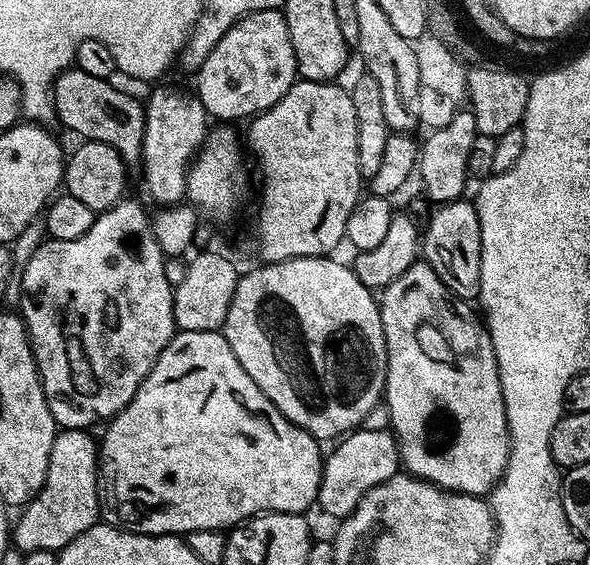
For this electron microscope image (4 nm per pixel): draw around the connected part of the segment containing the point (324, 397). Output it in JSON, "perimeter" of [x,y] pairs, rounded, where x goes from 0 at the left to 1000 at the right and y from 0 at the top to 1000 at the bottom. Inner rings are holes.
{"perimeter":[[[558,451],[508,455],[442,465],[424,483],[410,481],[378,577],[398,635],[432,671],[439,692],[473,720],[488,745],[546,784],[556,784],[563,773],[578,777],[617,747],[619,736],[647,708],[659,655],[646,543],[634,513],[608,501],[586,464],[583,469],[564,458]]]}

